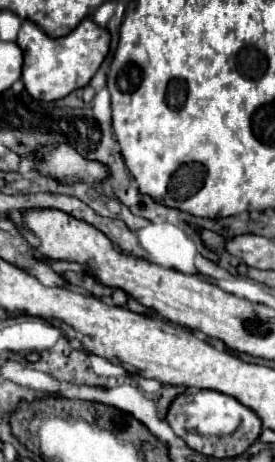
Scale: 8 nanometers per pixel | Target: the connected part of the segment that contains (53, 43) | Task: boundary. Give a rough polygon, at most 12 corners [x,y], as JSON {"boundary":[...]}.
{"boundary":[[88,16],[52,38],[24,20],[22,82],[50,102],[84,88],[110,50]]}

